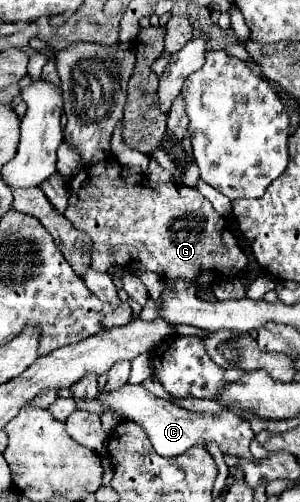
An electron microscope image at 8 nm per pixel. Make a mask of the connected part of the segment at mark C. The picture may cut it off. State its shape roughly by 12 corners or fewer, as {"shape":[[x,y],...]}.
{"shape":[[142,384],[98,400],[140,424],[168,458],[216,442],[256,460],[250,424],[230,410],[188,412]]}

